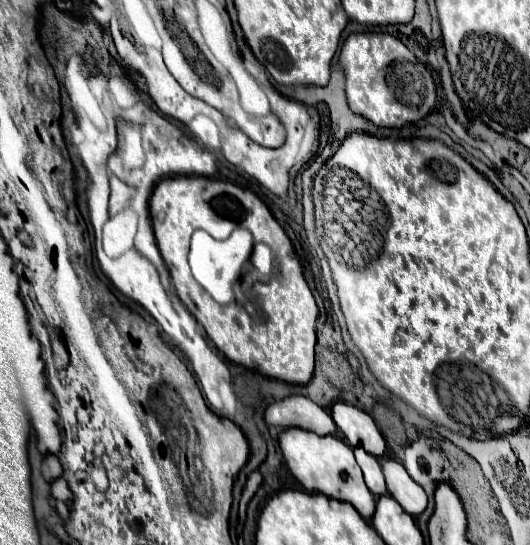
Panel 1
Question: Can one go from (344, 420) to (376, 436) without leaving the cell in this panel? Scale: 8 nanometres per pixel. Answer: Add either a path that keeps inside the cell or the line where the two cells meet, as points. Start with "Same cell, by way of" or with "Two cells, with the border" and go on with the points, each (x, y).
Same cell, by way of (360, 422)

